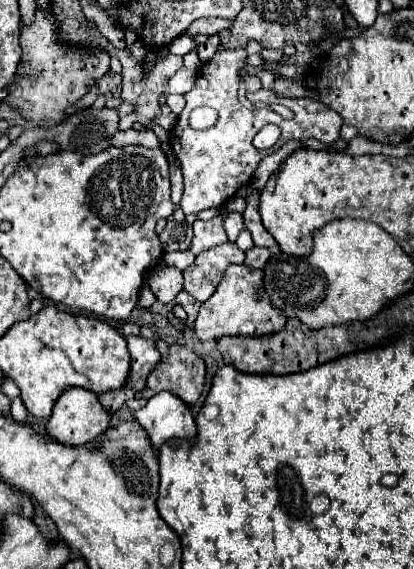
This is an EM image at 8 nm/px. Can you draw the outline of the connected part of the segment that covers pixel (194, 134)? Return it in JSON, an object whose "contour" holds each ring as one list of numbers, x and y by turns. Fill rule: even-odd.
{"contour":[[219,49,213,59,199,69,195,87,185,93,187,105,171,131,171,147,183,171,183,197,179,203,183,213,197,215,205,209,221,207,225,201,237,195,243,183,251,181,253,171,263,157,275,153,291,139,299,141,315,137,321,143,333,143,339,139,339,129,343,125,341,117,313,99,281,99,271,89,259,89,257,93,241,95,239,83,243,81,243,77,237,73,239,69,243,69,245,59,245,49],[201,105,207,105,219,113,217,123,203,131,189,125,189,113],[267,123,277,125,281,129,281,137,271,149,259,151,251,141]]}

